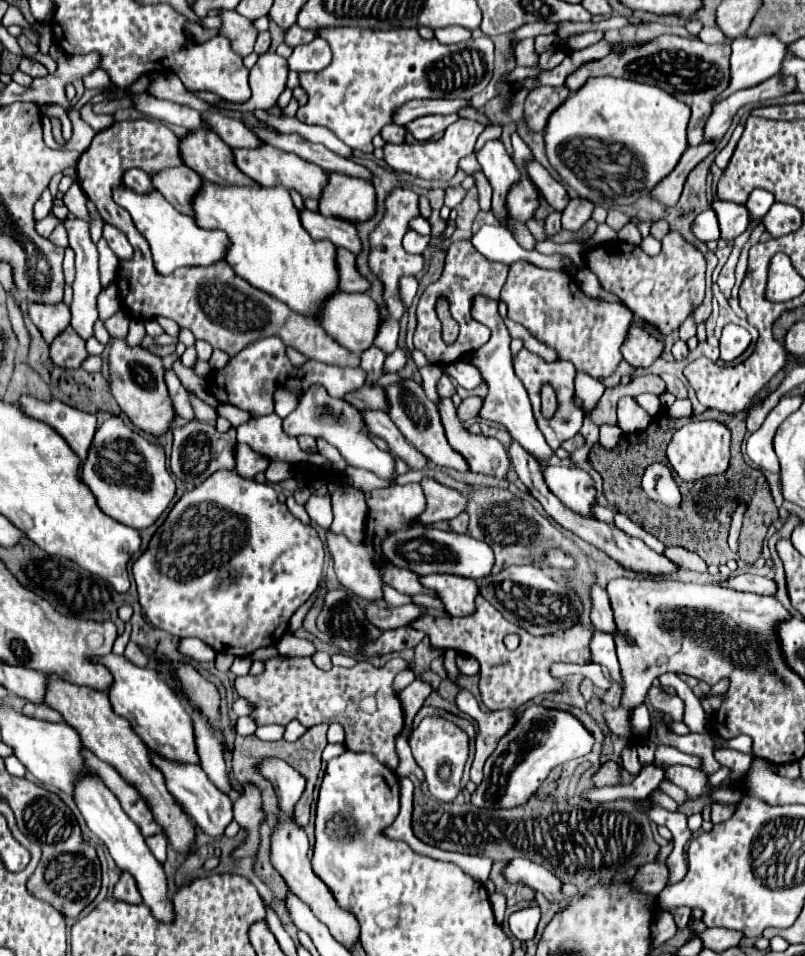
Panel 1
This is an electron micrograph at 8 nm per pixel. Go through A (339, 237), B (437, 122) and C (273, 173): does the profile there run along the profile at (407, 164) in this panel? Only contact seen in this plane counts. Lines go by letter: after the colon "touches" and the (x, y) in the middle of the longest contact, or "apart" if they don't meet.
A: apart
B: touches (439, 134)
C: apart

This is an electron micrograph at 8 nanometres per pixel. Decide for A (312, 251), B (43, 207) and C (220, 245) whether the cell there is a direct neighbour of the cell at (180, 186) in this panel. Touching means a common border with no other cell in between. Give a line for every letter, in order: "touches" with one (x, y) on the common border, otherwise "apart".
A: touches (193, 197)
B: apart
C: touches (172, 205)

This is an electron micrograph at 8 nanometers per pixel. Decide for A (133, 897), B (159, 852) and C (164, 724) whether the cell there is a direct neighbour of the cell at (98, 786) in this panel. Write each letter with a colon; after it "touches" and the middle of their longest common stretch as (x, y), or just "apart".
A: touches (135, 883)
B: touches (151, 852)
C: apart

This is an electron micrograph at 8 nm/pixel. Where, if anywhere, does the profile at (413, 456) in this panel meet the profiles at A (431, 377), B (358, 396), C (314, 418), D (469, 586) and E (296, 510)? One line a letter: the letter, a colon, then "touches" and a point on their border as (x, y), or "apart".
A: apart
B: touches (375, 409)
C: touches (362, 422)
D: apart
E: apart

